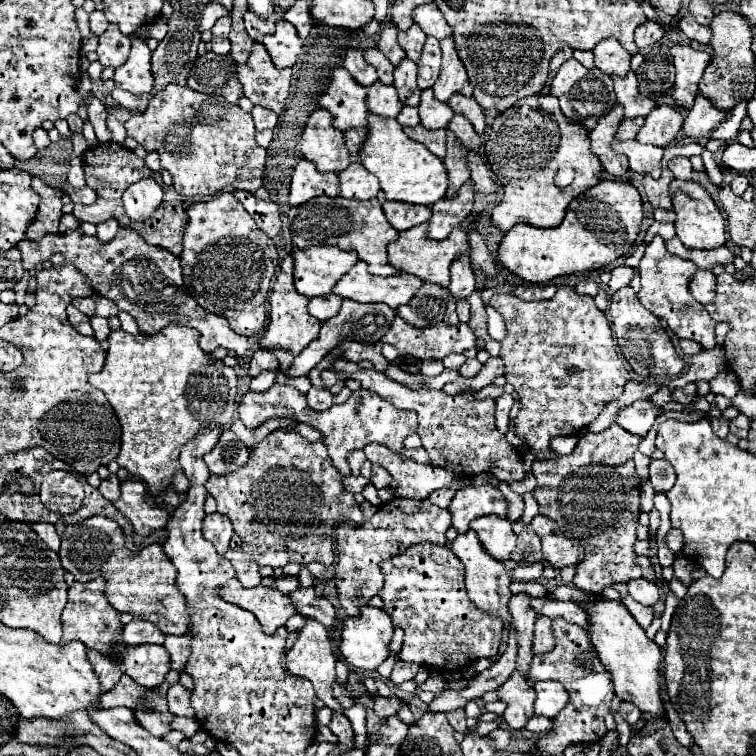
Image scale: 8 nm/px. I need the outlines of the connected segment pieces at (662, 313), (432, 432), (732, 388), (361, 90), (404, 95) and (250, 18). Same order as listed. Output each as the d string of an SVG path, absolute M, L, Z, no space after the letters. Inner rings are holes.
M656 235L652 239L652 243L646 247L646 253L644 253L642 261L638 263L636 271L640 273L640 279L642 279L638 299L648 311L652 311L656 317L664 319L668 323L668 329L678 339L692 339L692 341L700 343L704 349L716 347L716 341L714 341L716 321L712 321L708 311L692 297L692 293L688 289L688 283L690 283L692 275L696 273L696 265L692 261L670 255L668 249L664 249L664 239Z
M332 357L330 365L336 369L336 373L344 373L348 379L360 381L364 389L378 393L394 407L404 411L416 411L420 425L418 435L422 439L422 447L430 455L432 465L444 467L460 475L492 473L500 481L524 479L526 471L518 451L504 439L504 435L494 425L494 399L482 399L482 401L474 399L472 391L450 397L444 391L434 391L434 389L408 389L406 385L388 379L384 373L378 373L374 369L370 371L360 369L354 361L340 361L338 357Z
M722 369L712 381L710 381L710 387L712 387L712 393L714 395L724 395L728 399L732 399L738 391L740 391L740 383L734 375L732 369Z
M336 67L332 71L330 85L326 87L326 93L318 99L318 103L334 115L334 127L346 131L352 127L368 125L366 97L366 87L356 83L344 67Z
M408 57L400 61L400 65L394 69L394 87L398 89L398 95L404 105L418 105L420 103L420 89L416 85L416 63Z
M276 7L276 11L274 11L270 17L258 17L256 13L246 11L246 15L244 15L244 25L246 25L248 35L250 35L252 39L256 39L256 41L262 41L264 35L268 35L268 33L274 31L276 21L282 19L282 15L284 15L284 9L282 9L282 7Z

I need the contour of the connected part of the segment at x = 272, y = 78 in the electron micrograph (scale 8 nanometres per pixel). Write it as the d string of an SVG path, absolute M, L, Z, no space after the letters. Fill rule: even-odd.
M256 43L252 47L248 61L244 65L238 65L238 79L244 87L244 95L254 105L262 105L266 109L272 109L276 115L280 115L284 111L284 103L286 103L286 99L290 95L290 87L292 87L292 67L290 69L276 69L262 43Z

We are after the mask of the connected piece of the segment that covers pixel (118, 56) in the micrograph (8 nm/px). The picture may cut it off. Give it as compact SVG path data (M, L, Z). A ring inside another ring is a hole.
M110 25L100 37L98 37L98 61L104 67L120 67L128 55L130 55L130 37L120 33L116 25Z

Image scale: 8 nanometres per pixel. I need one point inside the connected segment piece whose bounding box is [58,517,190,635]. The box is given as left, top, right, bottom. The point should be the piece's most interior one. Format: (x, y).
(143, 583)

